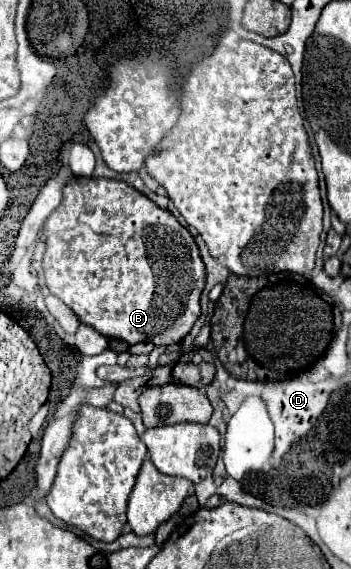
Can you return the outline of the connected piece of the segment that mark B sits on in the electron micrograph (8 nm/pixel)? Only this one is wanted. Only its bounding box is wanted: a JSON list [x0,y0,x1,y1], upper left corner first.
[41,176,205,346]

